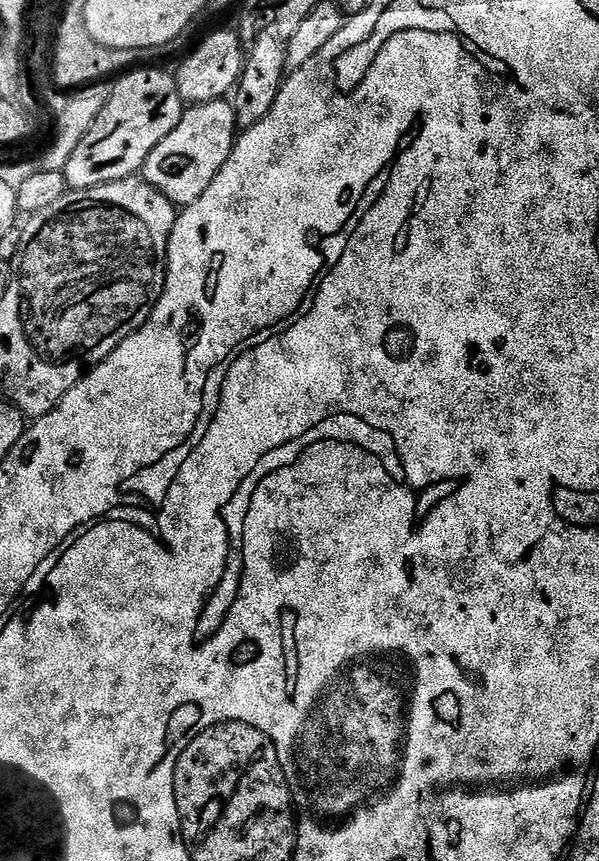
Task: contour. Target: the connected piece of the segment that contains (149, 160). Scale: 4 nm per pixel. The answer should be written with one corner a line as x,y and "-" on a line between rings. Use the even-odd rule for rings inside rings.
227,99
193,104
185,107
182,118
146,158
142,169
143,179
149,180
158,191
177,206
193,204
214,182
218,170
230,158
236,144
238,129
236,115

